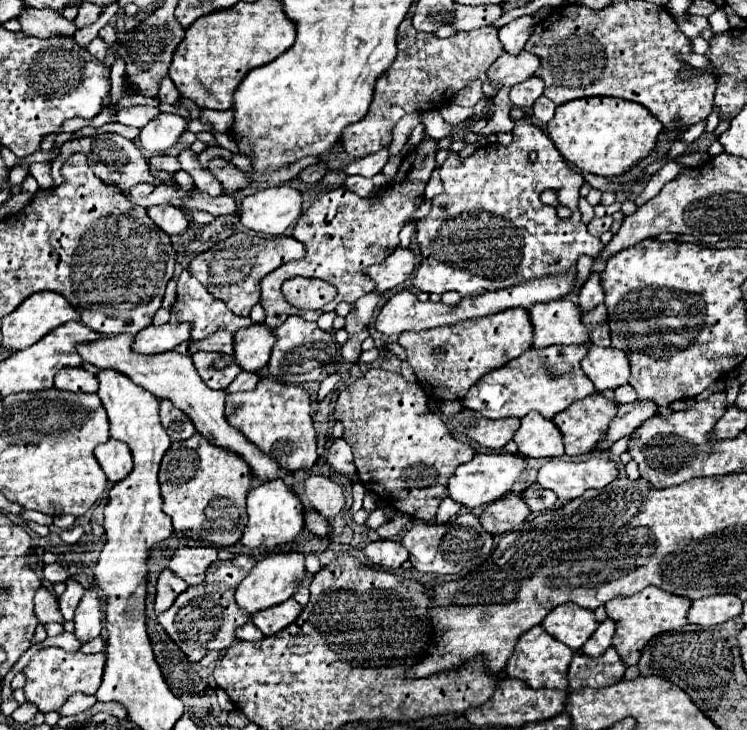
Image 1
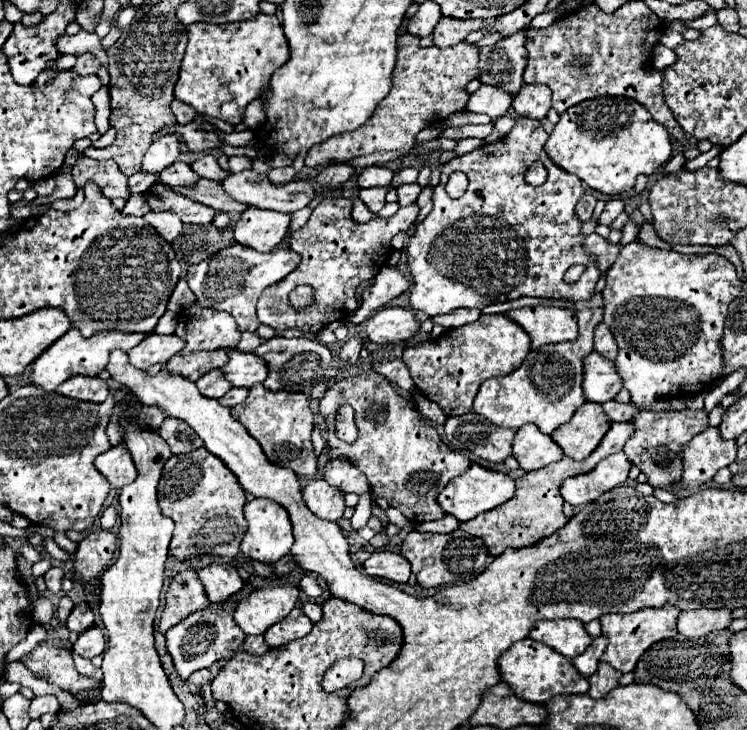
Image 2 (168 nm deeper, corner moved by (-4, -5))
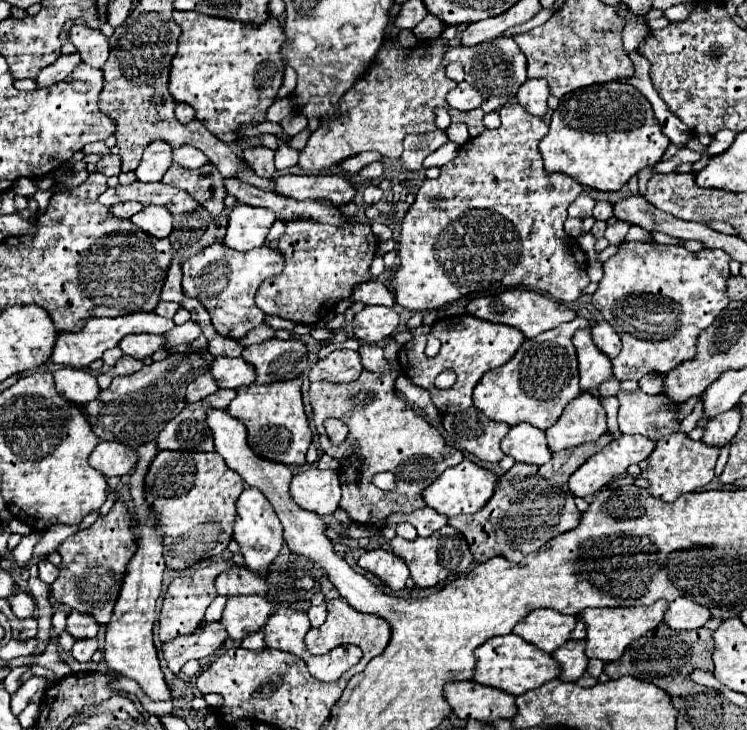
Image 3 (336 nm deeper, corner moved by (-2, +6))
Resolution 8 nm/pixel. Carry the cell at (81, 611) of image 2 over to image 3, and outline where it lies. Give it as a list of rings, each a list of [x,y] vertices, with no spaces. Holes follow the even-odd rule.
[[[73,611],[67,617],[67,633],[77,641],[79,639],[89,639],[89,637],[97,637],[99,625],[95,623],[95,619],[91,615],[83,615],[83,613]]]

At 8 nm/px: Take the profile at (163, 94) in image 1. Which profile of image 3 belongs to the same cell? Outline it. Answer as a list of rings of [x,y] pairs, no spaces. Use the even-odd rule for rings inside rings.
[[[177,103],[175,107],[175,115],[181,123],[191,123],[195,119],[195,111],[191,105],[185,105],[185,103]]]

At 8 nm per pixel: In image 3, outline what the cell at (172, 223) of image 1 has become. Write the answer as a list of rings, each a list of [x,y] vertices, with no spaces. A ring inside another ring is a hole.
[[[147,205],[147,207],[143,207],[137,215],[131,217],[131,221],[143,233],[159,237],[159,239],[169,237],[169,233],[173,231],[173,217],[161,205]]]

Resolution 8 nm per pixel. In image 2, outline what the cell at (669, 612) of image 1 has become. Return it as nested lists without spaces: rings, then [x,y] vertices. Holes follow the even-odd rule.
[[[665,604],[663,608],[643,608],[635,614],[607,614],[601,616],[601,626],[603,626],[603,634],[609,638],[609,646],[603,652],[601,660],[609,662],[615,670],[621,672],[633,672],[639,656],[655,642],[659,640],[667,640],[667,638],[675,638],[677,636],[677,616],[681,614],[679,608]]]

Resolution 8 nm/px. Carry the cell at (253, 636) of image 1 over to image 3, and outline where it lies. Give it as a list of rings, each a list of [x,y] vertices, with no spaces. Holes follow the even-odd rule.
[[[257,631],[257,633],[251,633],[249,637],[245,637],[245,639],[241,641],[241,647],[245,647],[245,649],[265,649],[263,631]]]

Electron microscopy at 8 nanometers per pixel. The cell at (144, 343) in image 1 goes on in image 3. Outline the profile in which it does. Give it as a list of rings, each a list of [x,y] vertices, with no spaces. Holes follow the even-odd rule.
[[[129,335],[123,337],[119,347],[125,355],[131,355],[135,359],[145,359],[153,355],[157,349],[161,349],[165,343],[163,335]]]

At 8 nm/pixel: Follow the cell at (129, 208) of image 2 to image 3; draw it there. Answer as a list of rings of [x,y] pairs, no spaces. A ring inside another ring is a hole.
[[[127,201],[117,203],[117,205],[113,205],[109,211],[113,213],[113,217],[119,217],[119,219],[129,219],[129,217],[133,217],[135,213],[138,213],[143,209],[143,205],[141,203],[137,203],[135,201]]]

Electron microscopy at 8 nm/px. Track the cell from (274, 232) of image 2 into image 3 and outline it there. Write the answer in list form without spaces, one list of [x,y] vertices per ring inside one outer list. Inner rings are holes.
[[[235,205],[231,211],[231,221],[227,225],[227,235],[223,245],[235,251],[249,251],[261,247],[265,237],[275,223],[275,213],[251,205]]]

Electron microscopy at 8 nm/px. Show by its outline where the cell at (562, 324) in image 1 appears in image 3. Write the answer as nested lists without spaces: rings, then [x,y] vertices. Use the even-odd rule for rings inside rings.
[[[509,289],[509,291],[499,293],[499,295],[471,299],[469,305],[467,305],[467,311],[477,319],[515,327],[527,339],[533,339],[539,333],[545,333],[549,329],[555,329],[561,323],[567,323],[567,321],[575,319],[575,313],[565,303],[559,303],[559,301],[547,297],[547,295],[541,295],[537,291],[527,291],[527,289]]]

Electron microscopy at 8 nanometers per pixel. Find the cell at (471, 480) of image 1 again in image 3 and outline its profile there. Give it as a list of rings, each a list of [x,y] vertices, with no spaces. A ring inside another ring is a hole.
[[[463,459],[459,465],[443,471],[441,477],[437,477],[429,487],[425,487],[421,497],[427,503],[427,507],[435,509],[437,513],[441,513],[445,517],[453,517],[459,513],[477,513],[493,495],[495,483],[497,483],[495,473],[471,463],[469,459]]]

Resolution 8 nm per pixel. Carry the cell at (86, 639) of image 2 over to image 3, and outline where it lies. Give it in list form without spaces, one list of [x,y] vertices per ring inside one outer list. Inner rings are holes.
[[[81,639],[81,641],[75,641],[71,655],[75,657],[75,661],[87,663],[87,661],[91,661],[91,657],[93,657],[93,653],[97,649],[99,649],[97,647],[97,639]]]

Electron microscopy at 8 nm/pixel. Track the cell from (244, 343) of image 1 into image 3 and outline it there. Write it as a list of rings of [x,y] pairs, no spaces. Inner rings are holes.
[[[217,357],[209,367],[209,375],[221,389],[239,389],[255,381],[255,371],[241,357]]]

